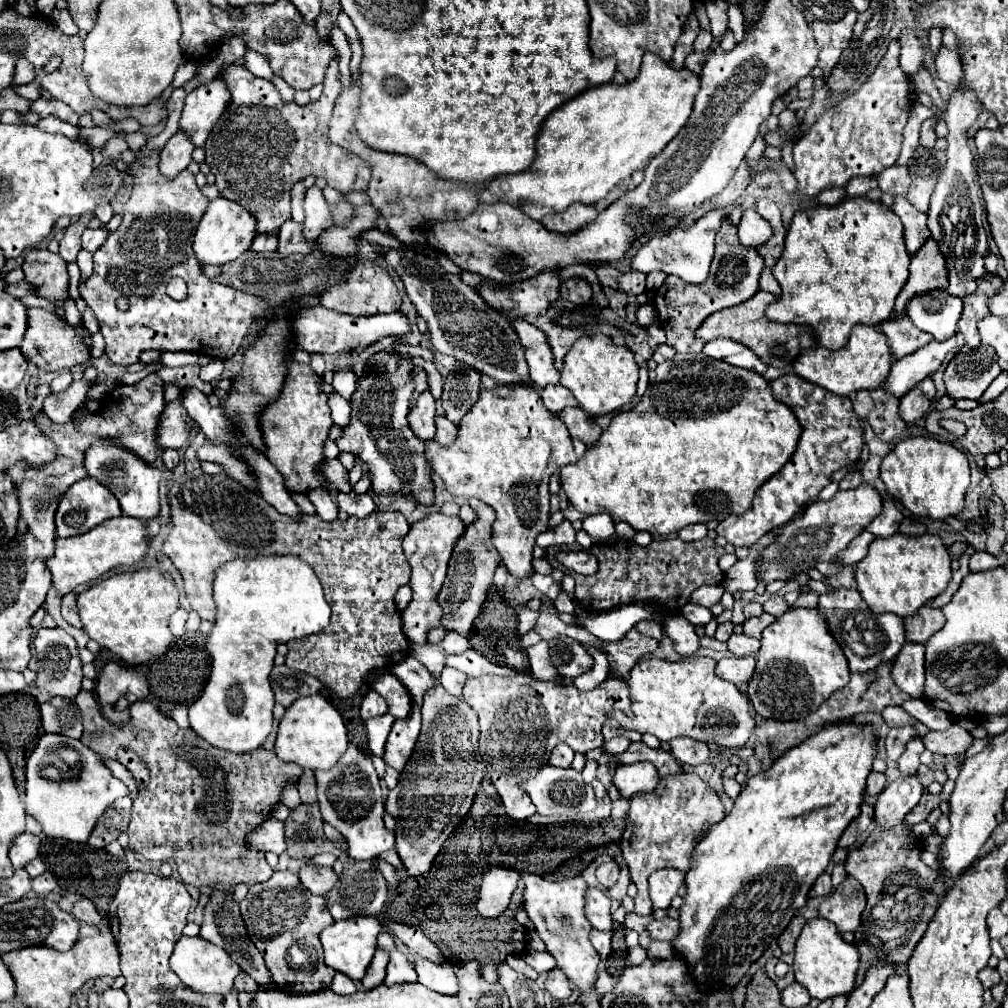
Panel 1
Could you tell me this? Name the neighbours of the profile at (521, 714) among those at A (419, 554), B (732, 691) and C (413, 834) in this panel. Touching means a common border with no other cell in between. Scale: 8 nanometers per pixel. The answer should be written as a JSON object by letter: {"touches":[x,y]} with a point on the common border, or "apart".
{"A":"apart","B":{"touches":[629,695]},"C":{"touches":[478,732]}}

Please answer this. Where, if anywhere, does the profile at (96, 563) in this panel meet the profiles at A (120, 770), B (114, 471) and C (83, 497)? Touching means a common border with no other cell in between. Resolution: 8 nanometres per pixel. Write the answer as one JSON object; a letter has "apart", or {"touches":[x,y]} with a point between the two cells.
{"A":"apart","B":{"touches":[134,516]},"C":{"touches":[90,529]}}

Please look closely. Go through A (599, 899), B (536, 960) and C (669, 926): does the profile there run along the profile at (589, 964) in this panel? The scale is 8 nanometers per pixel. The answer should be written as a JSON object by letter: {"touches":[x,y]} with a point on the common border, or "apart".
{"A":{"touches":[584,909]},"B":{"touches":[553,956]},"C":"apart"}

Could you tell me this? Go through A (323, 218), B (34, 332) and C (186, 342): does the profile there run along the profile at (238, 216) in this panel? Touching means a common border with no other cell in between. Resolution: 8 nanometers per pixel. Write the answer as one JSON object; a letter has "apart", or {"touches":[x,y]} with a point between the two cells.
{"A":"apart","B":"apart","C":{"touches":[194,235]}}

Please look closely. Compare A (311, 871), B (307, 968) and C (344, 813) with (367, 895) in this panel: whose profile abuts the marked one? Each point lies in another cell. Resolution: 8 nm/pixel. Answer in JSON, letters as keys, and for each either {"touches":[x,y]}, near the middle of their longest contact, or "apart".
{"A":{"touches":[333,886]},"B":{"touches":[328,909]},"C":{"touches":[364,859]}}

